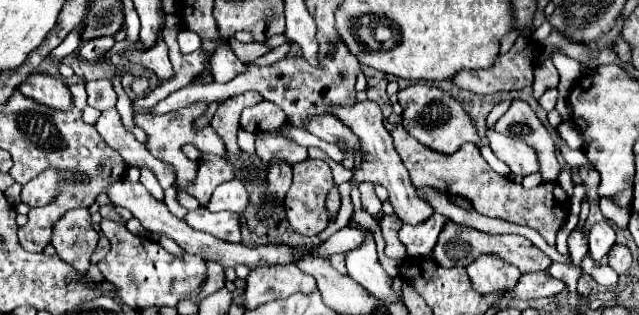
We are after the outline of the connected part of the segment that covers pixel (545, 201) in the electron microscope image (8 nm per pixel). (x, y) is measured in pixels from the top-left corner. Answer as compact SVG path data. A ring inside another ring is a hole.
M398 126L392 132L392 138L416 188L432 186L444 194L448 192L454 196L462 196L472 204L476 212L490 218L500 218L506 222L530 226L536 232L540 232L540 236L550 246L554 246L556 234L566 222L570 210L570 198L558 182L542 182L540 186L526 190L522 184L516 184L508 176L496 174L484 162L476 144L462 144L452 156L444 156L442 152L432 152L430 148L424 148L424 144L420 144L414 136L408 136L408 132L402 126Z

